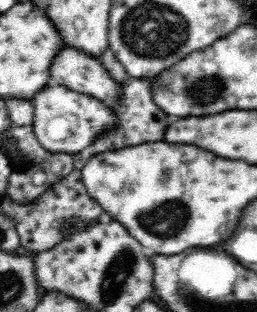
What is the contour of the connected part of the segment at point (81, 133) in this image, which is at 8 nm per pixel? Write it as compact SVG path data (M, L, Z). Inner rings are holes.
M50 84L37 92L32 100L35 103L35 136L50 153L65 153L72 156L79 154L96 143L101 136L119 128L119 117L108 103L63 85Z

